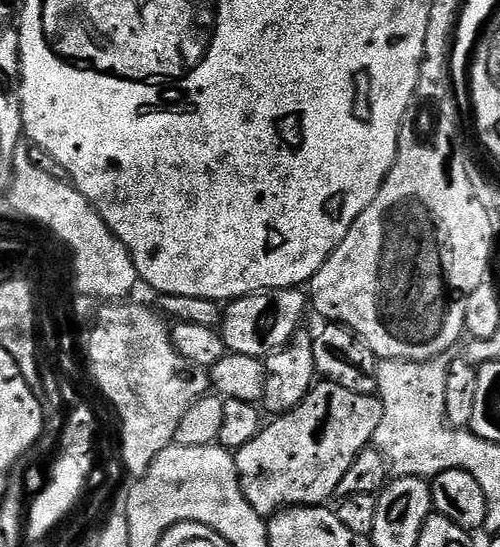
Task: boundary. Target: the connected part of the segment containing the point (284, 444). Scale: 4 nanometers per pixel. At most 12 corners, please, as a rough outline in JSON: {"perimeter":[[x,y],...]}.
{"perimeter":[[320,380],[234,450],[267,519],[326,506],[383,402]]}

